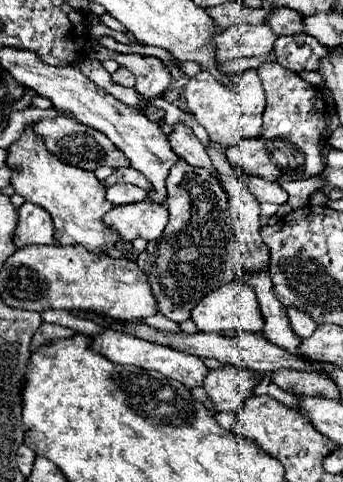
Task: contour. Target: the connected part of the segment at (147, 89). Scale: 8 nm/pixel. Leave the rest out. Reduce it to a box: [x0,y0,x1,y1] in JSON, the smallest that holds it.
[107,50,171,112]

